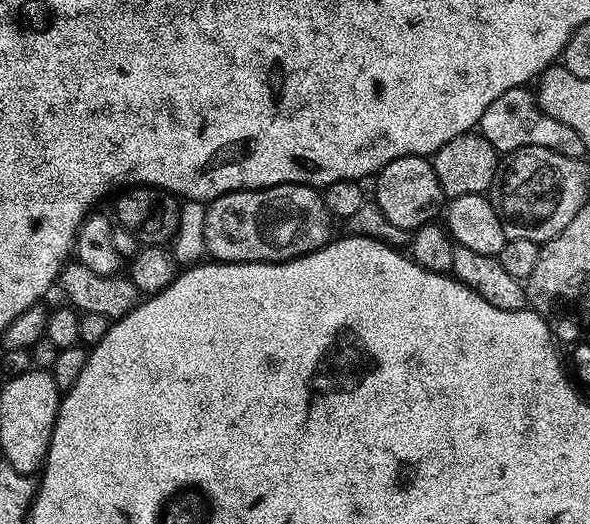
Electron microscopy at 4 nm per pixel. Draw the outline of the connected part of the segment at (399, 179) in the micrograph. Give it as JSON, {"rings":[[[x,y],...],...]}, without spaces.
{"rings":[[[420,155],[400,157],[384,165],[373,183],[373,202],[378,205],[381,213],[392,225],[402,230],[413,233],[425,223],[435,222],[443,210],[444,196],[440,189],[440,181],[436,181],[434,165],[429,158]]]}

